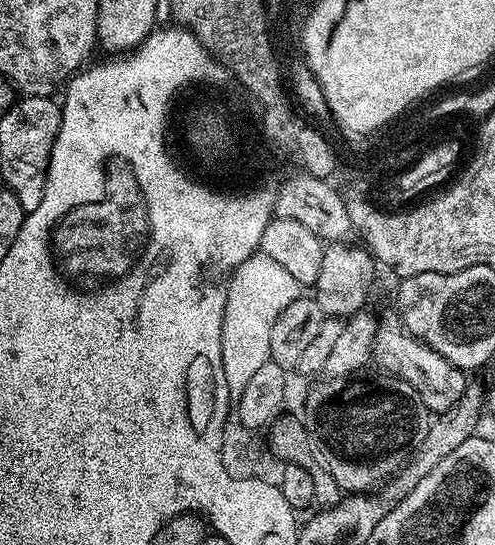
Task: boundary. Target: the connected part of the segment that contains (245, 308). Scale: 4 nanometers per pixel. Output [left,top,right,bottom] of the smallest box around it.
[221,252,303,400]

